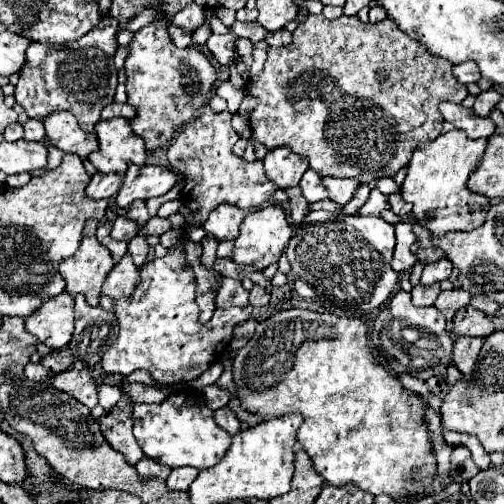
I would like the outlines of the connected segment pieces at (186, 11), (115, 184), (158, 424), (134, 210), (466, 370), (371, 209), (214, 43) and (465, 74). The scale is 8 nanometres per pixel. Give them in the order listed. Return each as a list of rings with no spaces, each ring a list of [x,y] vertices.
[[[197,4],[189,6],[189,8],[183,8],[181,12],[177,12],[171,22],[175,22],[179,28],[183,28],[187,34],[195,32],[201,24],[205,24],[205,10],[203,8],[197,8]]]
[[[95,174],[87,186],[87,196],[89,198],[111,198],[119,192],[121,188],[121,176],[119,174]]]
[[[197,390],[175,392],[161,404],[135,404],[133,434],[147,458],[171,468],[193,466],[199,470],[215,466],[231,446],[231,434],[219,428],[213,420],[213,410],[207,408],[203,394]]]
[[[133,202],[127,210],[127,218],[135,220],[139,226],[143,226],[147,220],[149,220],[149,212],[147,212],[147,206],[145,202]]]
[[[453,338],[453,364],[463,372],[463,374],[471,374],[473,366],[477,362],[479,350],[483,346],[485,340],[481,338]]]
[[[373,188],[371,190],[371,194],[369,194],[369,198],[367,198],[367,202],[363,204],[363,208],[359,210],[359,214],[361,216],[379,216],[383,210],[387,210],[389,208],[389,202],[387,202],[387,196],[385,194],[381,194],[377,188]]]
[[[211,34],[207,40],[207,50],[213,54],[213,58],[219,64],[229,64],[233,54],[235,54],[235,44],[233,44],[233,34]]]
[[[465,62],[465,64],[455,66],[455,74],[457,74],[457,78],[459,78],[463,84],[479,82],[479,78],[481,78],[479,68],[477,68],[477,64],[473,64],[473,62]]]

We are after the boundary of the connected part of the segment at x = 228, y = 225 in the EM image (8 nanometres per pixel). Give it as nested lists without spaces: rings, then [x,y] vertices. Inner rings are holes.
[[[221,204],[221,208],[215,208],[207,222],[203,224],[203,230],[213,234],[215,240],[223,242],[223,240],[235,240],[239,234],[239,226],[241,220],[247,216],[245,210],[241,208],[233,208],[229,204]]]

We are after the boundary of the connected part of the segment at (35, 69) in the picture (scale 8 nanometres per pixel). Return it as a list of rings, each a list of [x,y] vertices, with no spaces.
[[[103,16],[99,24],[81,36],[81,40],[53,46],[33,42],[27,48],[27,66],[21,72],[19,84],[15,86],[15,98],[25,108],[29,118],[43,120],[53,112],[69,110],[77,116],[79,126],[85,132],[93,132],[93,126],[99,122],[101,110],[113,102],[117,96],[117,68],[113,66],[113,56],[119,48],[115,40],[117,20]]]

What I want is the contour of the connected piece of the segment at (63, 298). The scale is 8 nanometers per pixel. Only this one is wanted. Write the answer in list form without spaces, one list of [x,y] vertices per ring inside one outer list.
[[[61,292],[25,318],[25,328],[51,350],[65,348],[73,334],[73,304],[73,296],[69,292]]]

